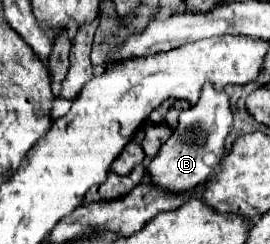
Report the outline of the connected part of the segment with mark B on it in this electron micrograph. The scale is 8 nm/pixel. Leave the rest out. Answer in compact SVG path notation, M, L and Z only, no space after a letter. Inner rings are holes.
M205 84L201 90L201 98L189 110L179 114L179 126L173 136L161 146L159 154L149 164L151 182L163 190L185 192L203 184L221 164L225 152L225 138L233 128L233 110L229 104L229 94L225 90L215 88L213 84Z

